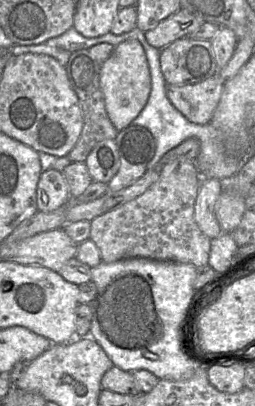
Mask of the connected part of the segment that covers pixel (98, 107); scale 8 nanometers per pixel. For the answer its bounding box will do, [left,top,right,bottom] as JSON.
[65,43,118,162]

